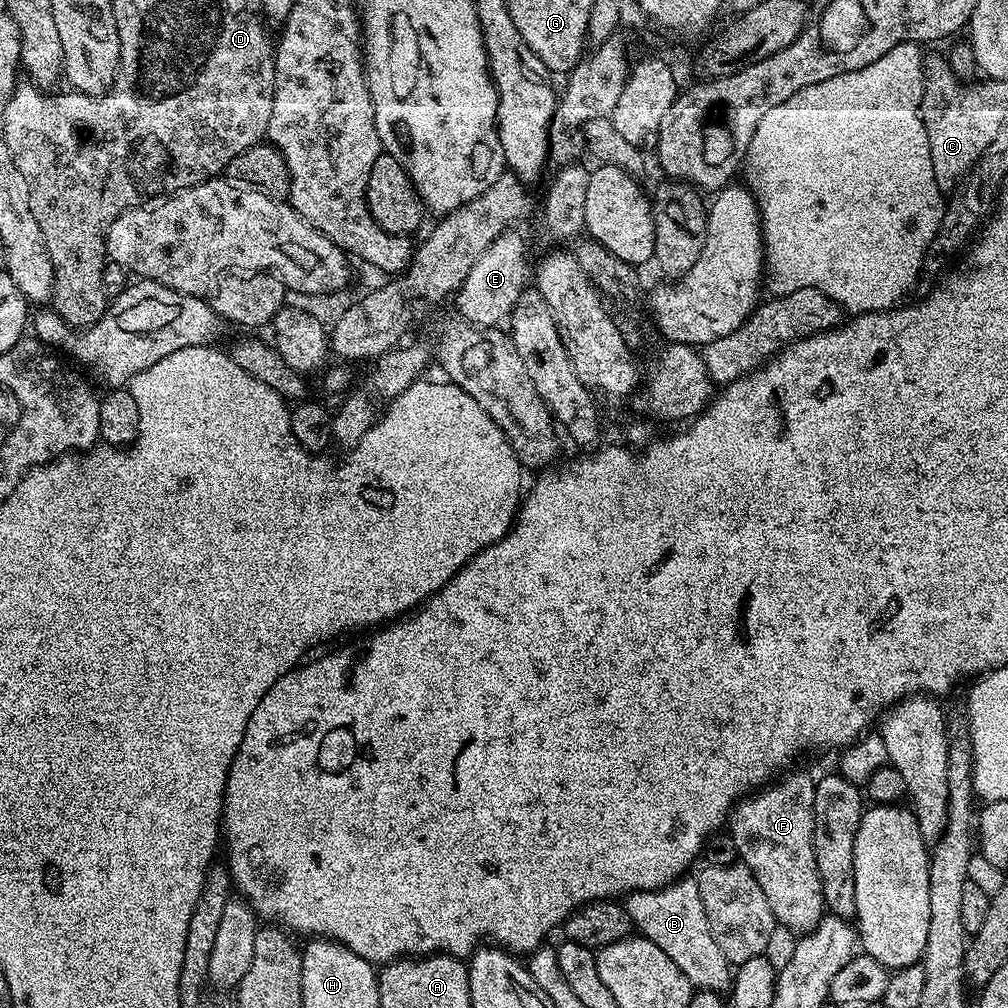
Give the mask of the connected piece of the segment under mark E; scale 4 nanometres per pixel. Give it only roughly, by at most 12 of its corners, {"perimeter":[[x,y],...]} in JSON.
{"perimeter":[[516,230],[482,250],[455,293],[478,328],[511,317],[530,276]]}

